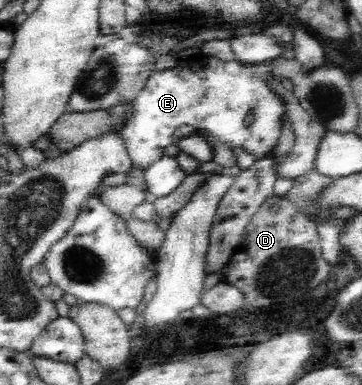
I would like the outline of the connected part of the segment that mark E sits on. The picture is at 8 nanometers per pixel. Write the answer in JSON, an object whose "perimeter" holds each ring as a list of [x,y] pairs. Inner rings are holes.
{"perimeter":[[[209,56],[178,61],[173,69],[151,75],[151,79],[147,79],[147,83],[135,97],[134,119],[124,130],[132,167],[145,171],[147,167],[159,161],[165,153],[165,147],[173,144],[173,133],[183,125],[189,125],[197,132],[206,131],[209,136],[219,137],[221,143],[227,143],[229,146],[243,147],[247,153],[254,154],[256,160],[267,155],[269,151],[274,151],[281,138],[281,128],[287,109],[286,102],[270,87],[272,79],[276,79],[272,71],[272,60],[257,65],[243,65],[237,60],[223,61]],[[249,117],[253,122],[250,128],[247,126]]]}

